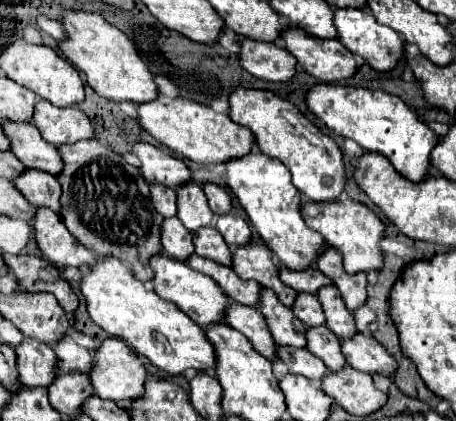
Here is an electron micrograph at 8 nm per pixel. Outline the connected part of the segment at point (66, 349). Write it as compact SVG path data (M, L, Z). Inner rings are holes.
M68 335L68 339L62 339L56 347L54 347L56 355L58 355L58 367L62 373L90 373L94 367L94 355L90 351L86 351L84 347L76 345L74 339Z

